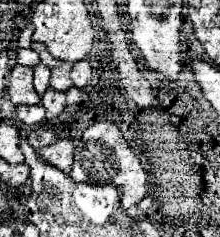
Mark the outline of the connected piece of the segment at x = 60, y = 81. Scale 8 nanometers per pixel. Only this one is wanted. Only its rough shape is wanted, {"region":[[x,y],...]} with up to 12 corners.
{"region":[[43,44],[31,46],[51,70],[51,86],[59,92],[71,88],[71,62],[53,58]]}

